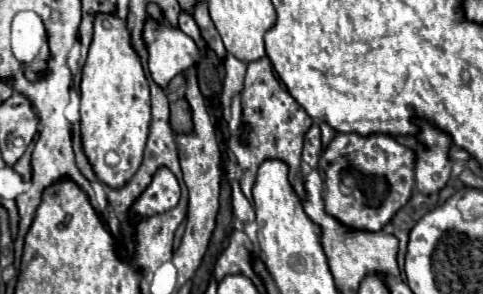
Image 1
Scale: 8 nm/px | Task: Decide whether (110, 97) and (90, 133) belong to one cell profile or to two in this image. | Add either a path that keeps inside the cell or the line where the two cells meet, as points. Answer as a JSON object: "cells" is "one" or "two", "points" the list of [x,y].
{"cells":"one","points":[[97,116]]}

